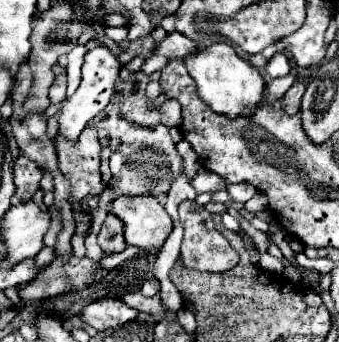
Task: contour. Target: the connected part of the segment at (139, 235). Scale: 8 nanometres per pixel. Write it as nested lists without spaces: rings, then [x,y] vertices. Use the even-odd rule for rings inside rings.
[[[117,197],[109,213],[125,225],[125,243],[147,251],[159,251],[173,229],[173,221],[157,197]]]

